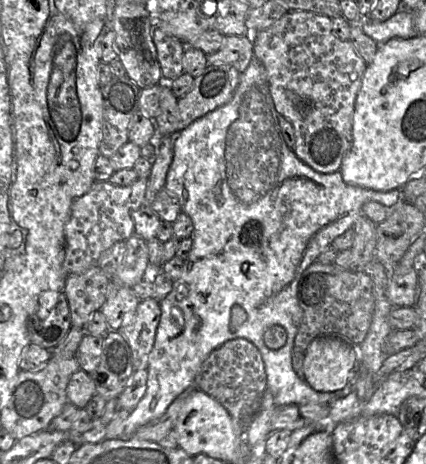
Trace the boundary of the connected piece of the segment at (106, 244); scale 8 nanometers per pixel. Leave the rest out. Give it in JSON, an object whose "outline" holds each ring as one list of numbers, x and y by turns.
{"outline":[[137,178,127,186,114,185,109,181,95,182,87,193,74,201,65,225,64,268,68,274,82,273,97,265,105,250,134,234,133,212,145,203,147,181]]}

